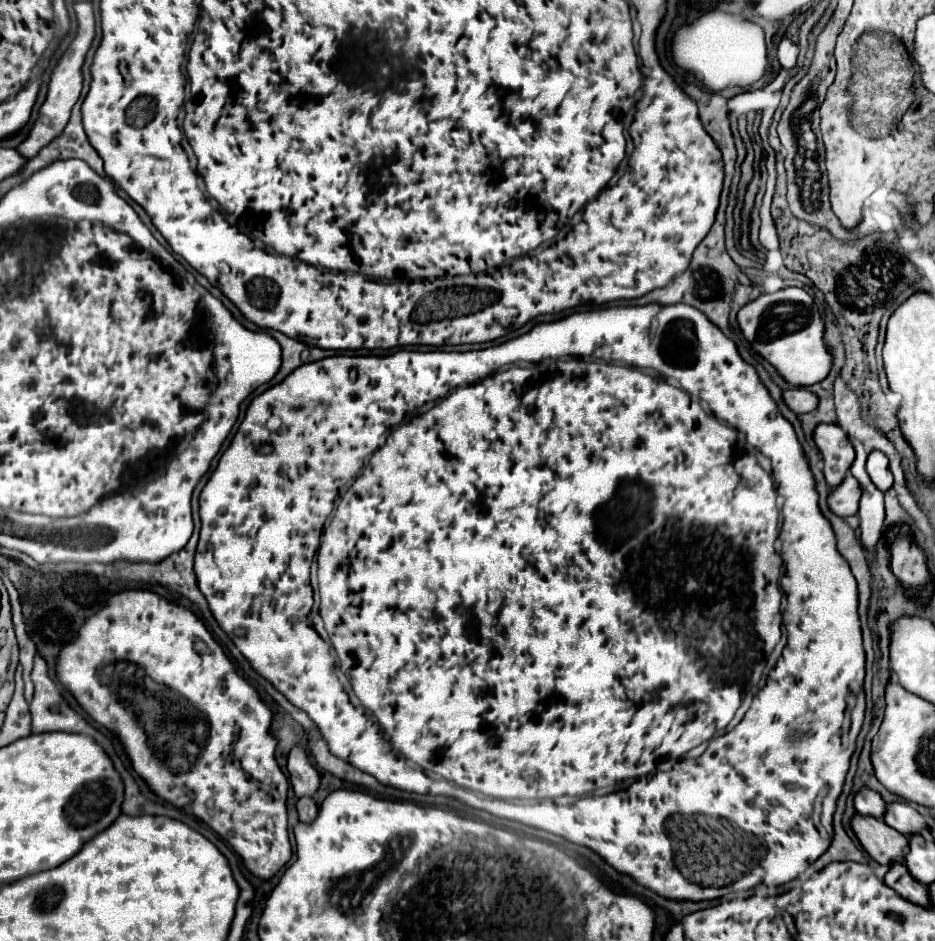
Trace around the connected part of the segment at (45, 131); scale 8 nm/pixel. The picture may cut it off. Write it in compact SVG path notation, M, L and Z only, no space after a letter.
M90 1L76 3L74 11L76 11L76 19L78 19L78 33L72 39L66 53L62 55L62 59L58 61L58 65L54 67L52 77L50 77L50 85L48 85L48 97L46 97L44 105L40 107L40 115L32 127L28 139L24 143L20 143L20 147L18 147L18 151L28 159L36 157L42 147L46 147L52 139L56 139L64 131L64 127L72 115L72 107L76 105L76 101L82 93L82 65L84 65L86 53L88 53L92 39L94 39L94 33L96 33L96 21L94 21L94 9L92 9Z

